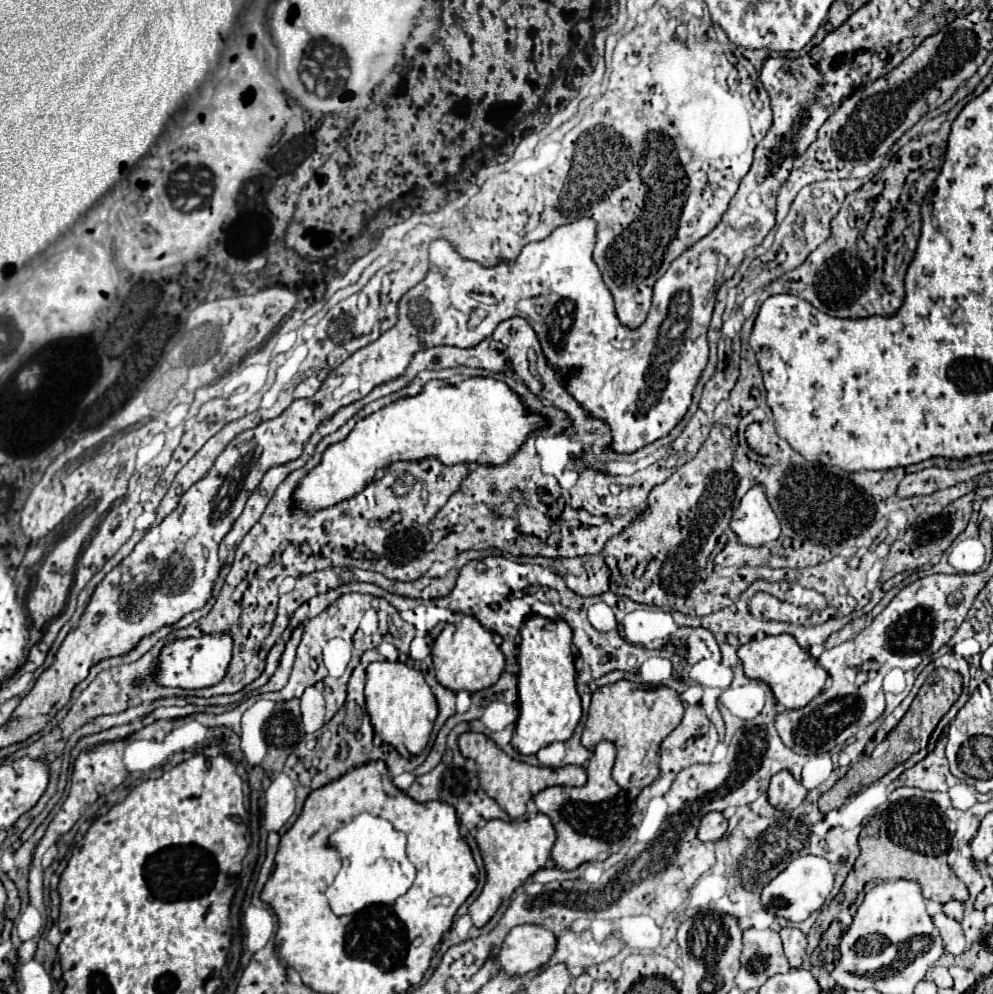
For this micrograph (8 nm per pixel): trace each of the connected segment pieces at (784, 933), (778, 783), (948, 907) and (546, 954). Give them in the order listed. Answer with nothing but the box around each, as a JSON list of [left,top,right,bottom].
[[780,927,806,967],[768,771,808,811],[943,901,964,921],[496,925,556,977]]

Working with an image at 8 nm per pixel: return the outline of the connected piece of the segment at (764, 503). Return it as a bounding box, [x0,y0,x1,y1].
[730,487,780,547]

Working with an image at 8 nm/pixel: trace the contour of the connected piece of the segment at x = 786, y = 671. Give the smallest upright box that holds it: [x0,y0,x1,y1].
[738,635,828,709]

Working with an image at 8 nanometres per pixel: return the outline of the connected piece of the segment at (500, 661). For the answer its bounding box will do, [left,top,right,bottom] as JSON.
[432,615,504,693]

